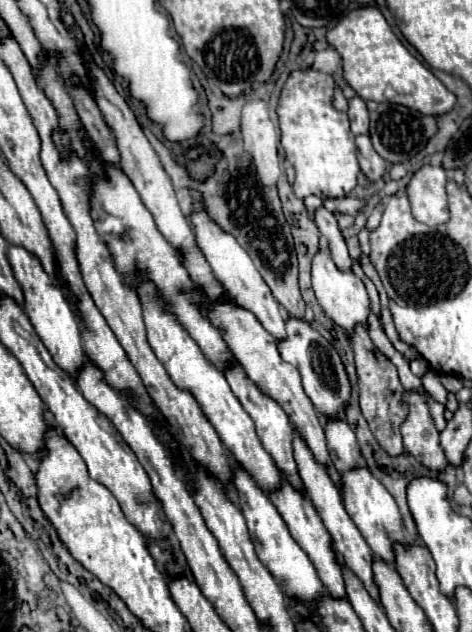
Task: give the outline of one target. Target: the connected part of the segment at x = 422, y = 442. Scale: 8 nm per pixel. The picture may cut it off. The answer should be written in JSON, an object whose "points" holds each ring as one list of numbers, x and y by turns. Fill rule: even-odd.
{"points":[[405,390,403,402,407,406,407,416,401,424,405,450,413,454,423,466,443,470,447,466,447,458,439,444,439,430,435,428,429,412,429,394]]}

